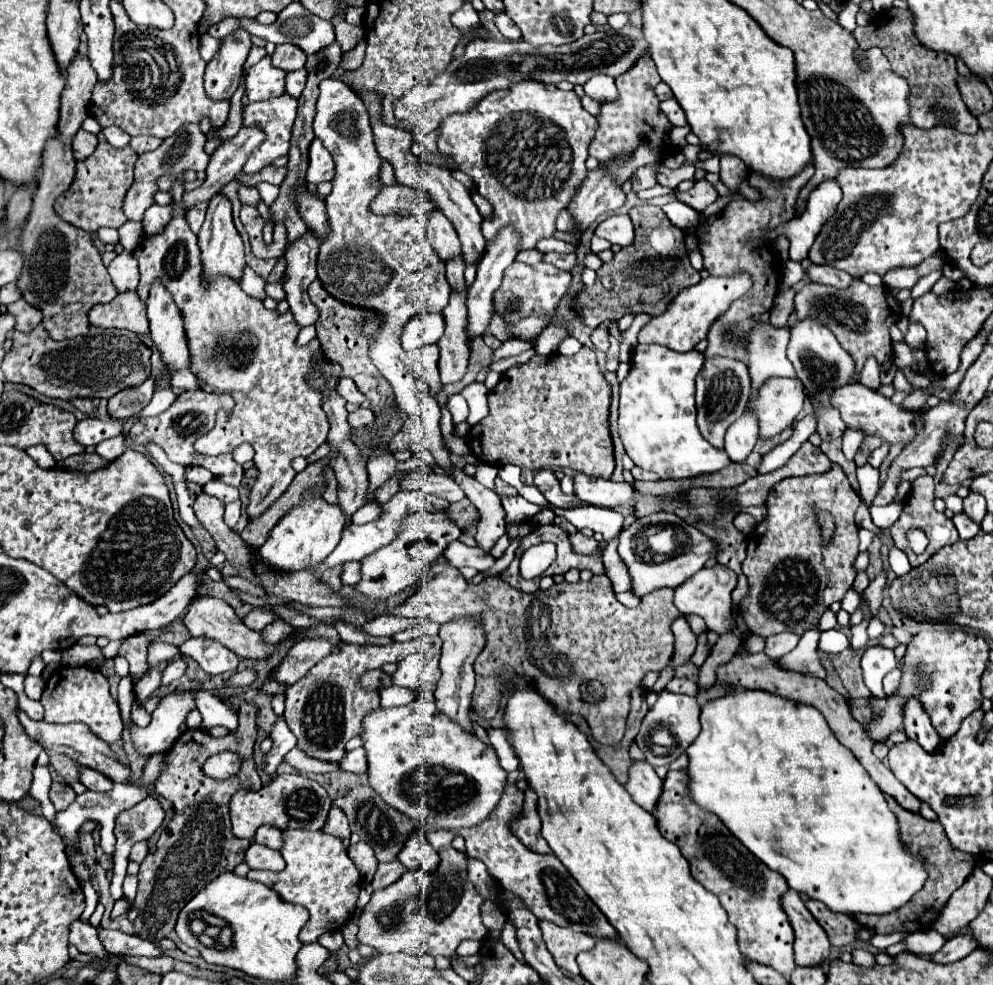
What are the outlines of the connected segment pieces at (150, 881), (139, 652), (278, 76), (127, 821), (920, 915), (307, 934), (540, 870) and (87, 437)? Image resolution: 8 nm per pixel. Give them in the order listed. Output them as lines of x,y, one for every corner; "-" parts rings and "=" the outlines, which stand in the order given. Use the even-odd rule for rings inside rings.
241,701
239,707
239,725
235,731
229,731
225,737
211,737
209,731
203,729
187,729
185,733
179,735
179,739
175,741
175,745
169,751
167,757
167,767
165,771
159,775
157,783
155,783
155,791
157,795
169,799
175,807
175,817
173,821
169,821
167,829
161,833
159,841
157,841
157,851
149,853
145,857
145,861
141,863
139,869
139,887
137,887
137,897
133,907
139,911
137,919
133,921
133,929
135,935
147,941
161,941
161,939
173,939
177,941
179,937
175,935
175,921
177,915
181,911
181,907
195,897
195,893
199,893
209,881
213,881
215,877
219,877
225,871
233,871
235,865
239,865
243,861
245,849
251,845
251,841
243,841
239,837
235,837
231,833
231,819
229,819
229,799
233,797
233,793
237,793
239,789
259,789
261,787
261,779
257,775
257,765
253,759
253,747
257,741
257,719
259,707
255,703
249,701
-
223,751
233,751
239,753
241,759
241,769
235,777
229,777
227,781
215,781
213,777
207,777
203,773
203,763
215,755
215,753
223,753
=
159,631
133,635
119,649
119,655
123,655
131,665
131,679
133,681
139,679
147,671
147,645
151,643
153,635
159,635
=
263,57
257,65
245,71
243,75
245,95
249,101
265,101
271,97
279,97
285,91
285,73
271,65
271,57
=
147,797
135,807
119,813
117,823
115,823
115,837
117,837
117,845
113,853
115,865
113,865
113,877
111,877
111,887
109,887
113,899
123,897
121,885
127,873
127,859
129,859
131,847
141,839
149,839
161,827
163,819
165,819
165,811
159,799
155,797
=
885,795
885,799
889,803
889,809
895,813
895,817
899,821
903,845
907,847
909,853
923,857
923,865
927,869
927,881
925,881
923,889
919,893
915,893
915,897
907,905
903,905
901,909
887,913
887,915
863,915
863,913
859,913
859,915
853,915
853,919
859,925
863,925
875,933
927,931
927,929
931,929
931,923
939,917
939,911
943,909
947,899
953,895
953,891
957,891
965,883
965,879
971,875
975,861
971,855
951,849
951,843
947,841
947,835
943,833
943,827
937,821
933,823
933,821
921,817
919,813
911,813
911,811
903,809
893,797
=
283,829
283,849
281,855
287,861
283,871
249,871
249,879
261,881
275,889
285,901
303,905
309,911
309,921
299,933
301,943
315,943
319,935
327,931
339,931
357,909
361,873
347,855
341,839
325,831
305,831
305,829
=
519,771
507,775
505,793
489,819
473,829
459,831
459,835
467,843
465,853
469,857
481,859
487,865
489,875
497,881
499,889
519,897
537,919
547,919
559,927
587,933
593,939
619,939
607,917
603,917
597,905
587,897
587,893
583,893
579,883
567,873
567,869
555,859
555,855
541,855
531,849
525,849
519,837
511,833
511,821
515,821
515,817
519,817
519,813
523,811
523,793
515,787
517,773
=
91,417
77,421
77,427
73,431
75,441
79,441
85,447
97,445
103,439
115,437
119,433
121,433
121,421
119,423
105,423
101,419
91,419

